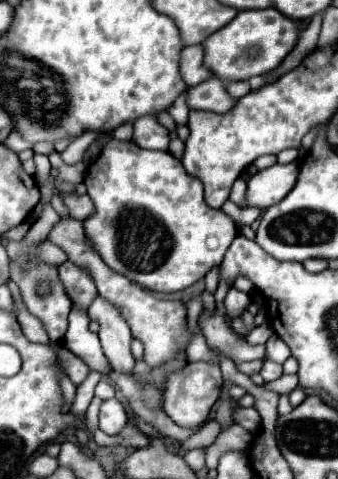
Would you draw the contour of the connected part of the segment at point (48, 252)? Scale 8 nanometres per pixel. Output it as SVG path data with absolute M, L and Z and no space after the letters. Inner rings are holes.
M45 241L41 247L41 259L51 265L61 265L65 263L65 253L59 247L53 247L49 241Z

